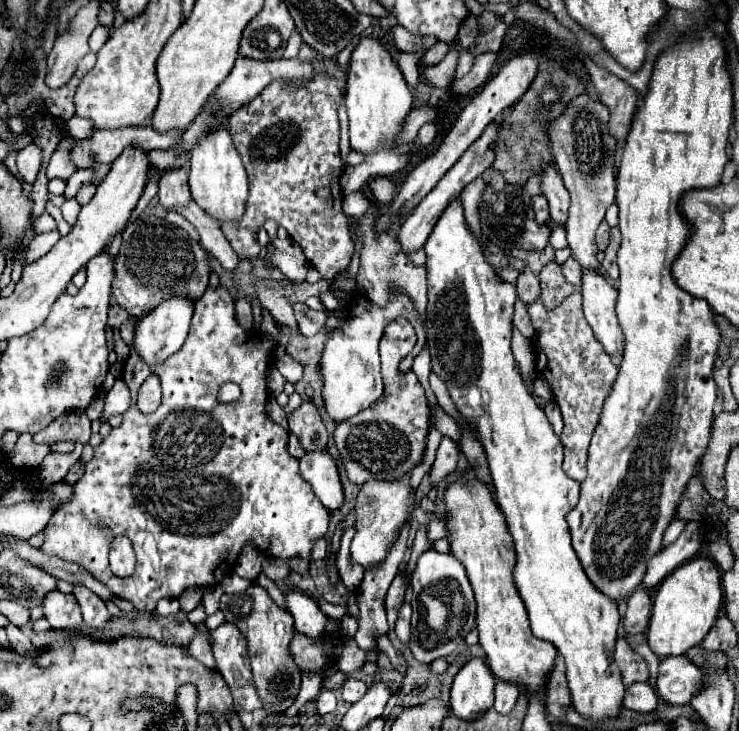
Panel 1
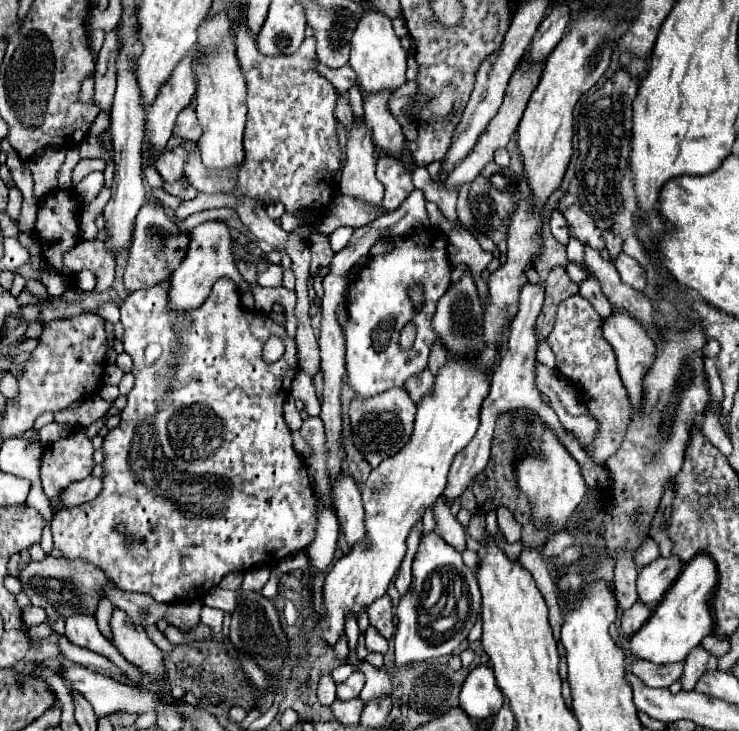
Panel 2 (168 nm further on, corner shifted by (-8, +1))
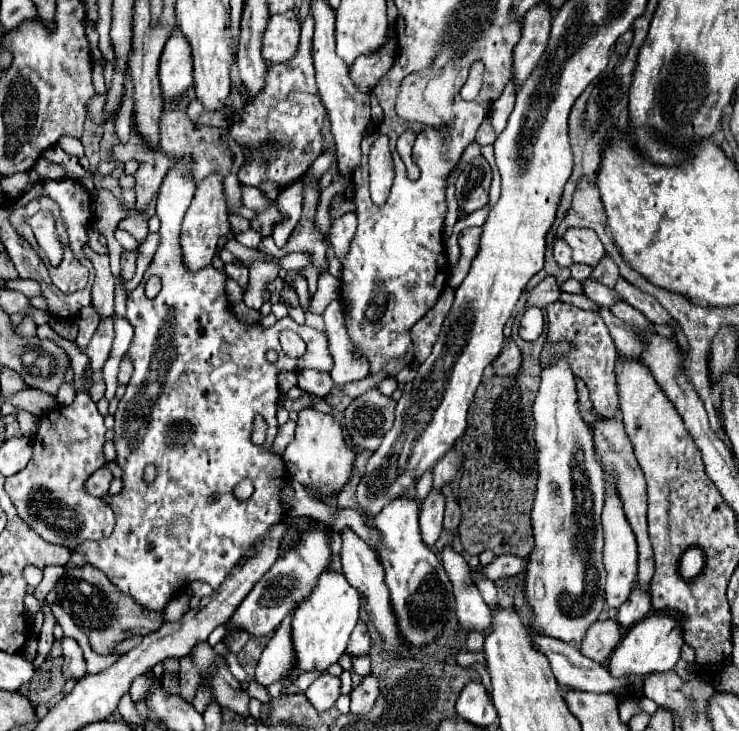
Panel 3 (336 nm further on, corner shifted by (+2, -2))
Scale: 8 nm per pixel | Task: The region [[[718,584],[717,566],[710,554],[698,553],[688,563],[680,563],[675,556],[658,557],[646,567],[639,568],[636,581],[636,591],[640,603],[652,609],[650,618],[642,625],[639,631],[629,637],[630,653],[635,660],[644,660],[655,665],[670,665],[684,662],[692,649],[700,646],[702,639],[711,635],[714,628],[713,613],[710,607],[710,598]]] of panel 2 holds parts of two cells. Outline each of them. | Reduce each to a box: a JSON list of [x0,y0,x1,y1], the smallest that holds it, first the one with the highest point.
[[629,553,718,665],[636,556,682,608]]

